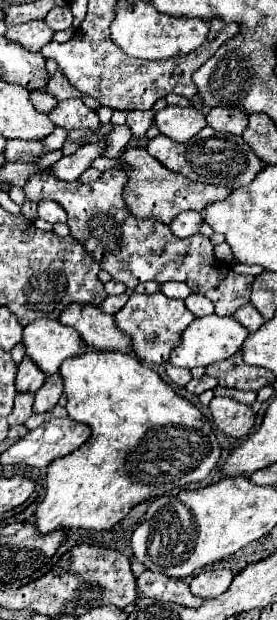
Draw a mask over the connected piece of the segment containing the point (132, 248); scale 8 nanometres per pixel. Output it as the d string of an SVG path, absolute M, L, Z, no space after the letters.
M109 169L99 181L89 185L81 181L67 183L53 175L31 177L23 191L29 201L53 199L59 203L69 215L67 225L71 229L71 237L77 239L95 261L99 261L103 271L111 273L115 281L125 283L129 289L135 289L143 281L181 281L187 283L193 293L211 299L217 315L233 315L239 307L249 303L251 285L255 281L253 275L237 275L231 265L221 265L215 259L211 241L201 233L179 239L167 229L165 223L157 219L133 217L123 201L125 183L125 171Z

